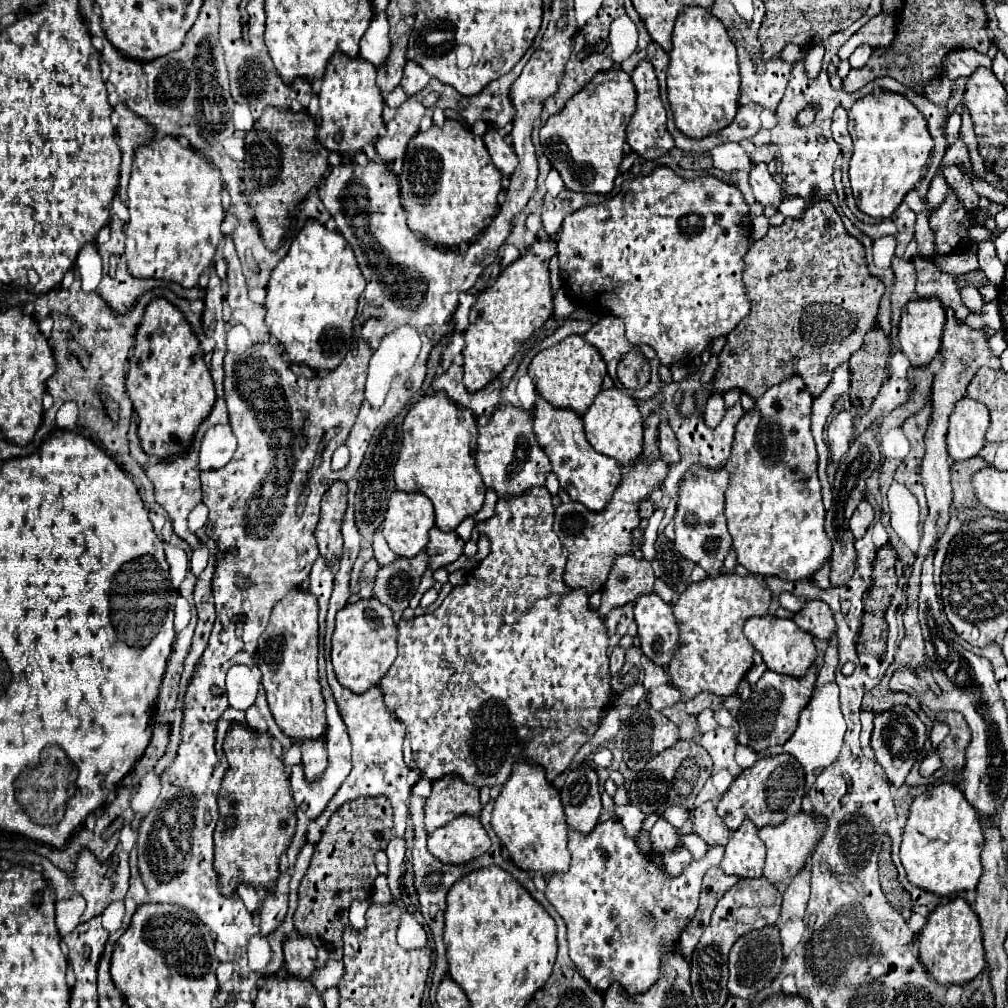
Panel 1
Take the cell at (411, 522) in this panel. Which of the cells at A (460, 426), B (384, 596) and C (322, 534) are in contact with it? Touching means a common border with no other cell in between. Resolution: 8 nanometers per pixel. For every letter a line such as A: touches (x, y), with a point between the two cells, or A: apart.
A: touches (427, 498)
B: touches (412, 556)
C: apart

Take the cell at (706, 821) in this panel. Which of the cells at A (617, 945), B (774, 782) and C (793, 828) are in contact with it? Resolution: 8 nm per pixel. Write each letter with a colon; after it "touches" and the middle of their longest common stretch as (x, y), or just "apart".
A: touches (717, 844)
B: touches (721, 817)
C: apart

